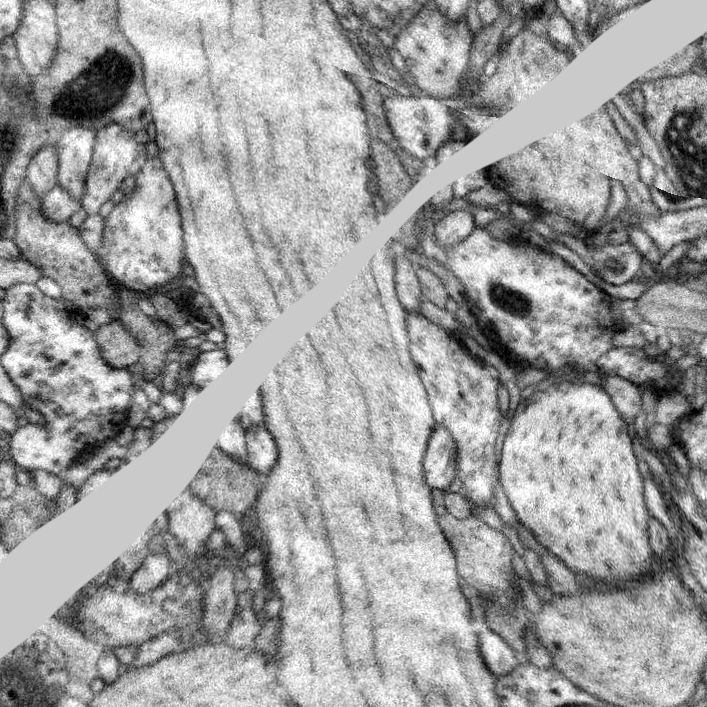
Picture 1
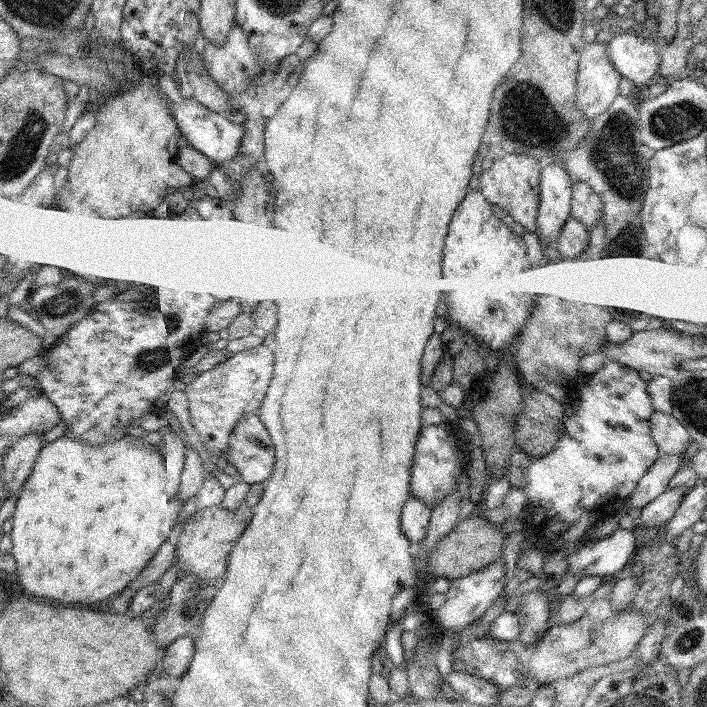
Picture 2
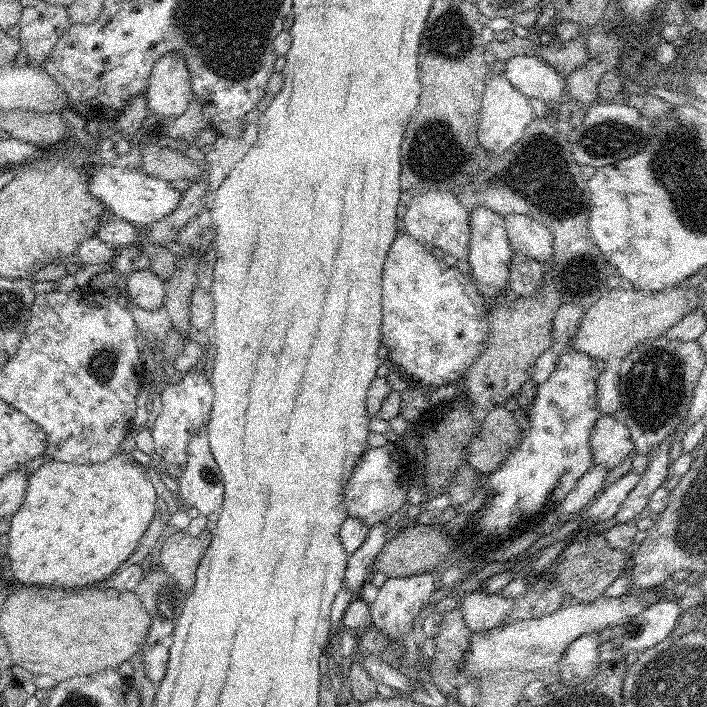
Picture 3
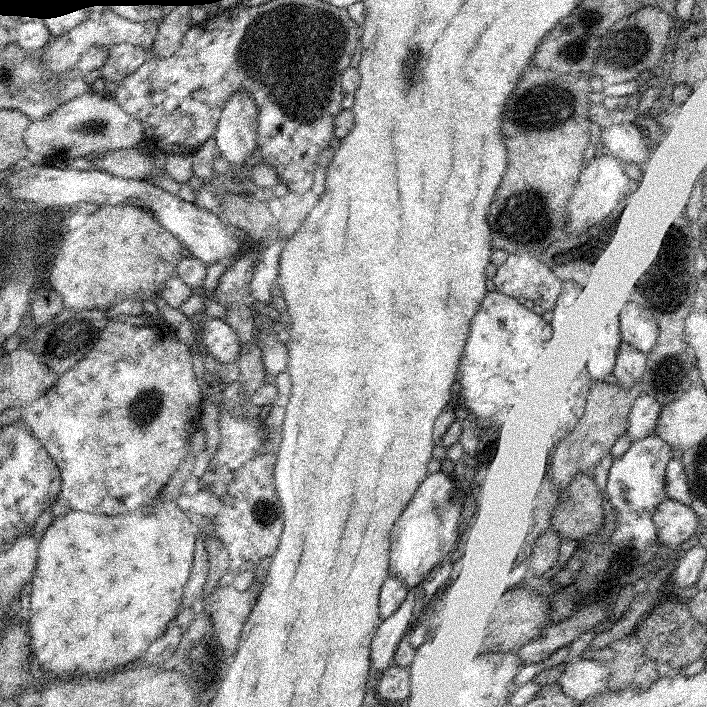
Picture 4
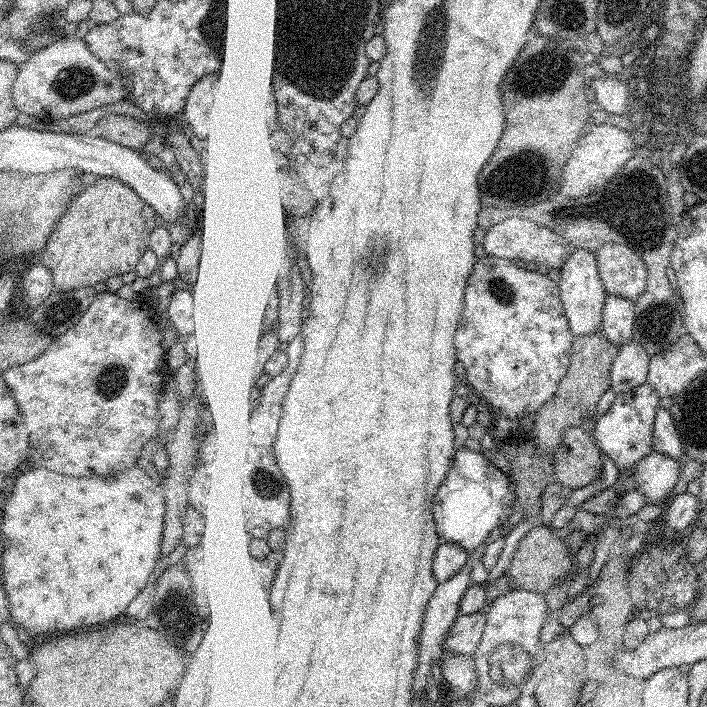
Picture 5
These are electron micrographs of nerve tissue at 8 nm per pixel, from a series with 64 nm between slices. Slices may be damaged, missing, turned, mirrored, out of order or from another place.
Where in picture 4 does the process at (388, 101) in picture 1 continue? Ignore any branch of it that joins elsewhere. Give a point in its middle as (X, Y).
(54, 188)

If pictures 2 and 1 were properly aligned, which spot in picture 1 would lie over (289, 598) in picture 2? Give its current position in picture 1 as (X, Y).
(382, 574)

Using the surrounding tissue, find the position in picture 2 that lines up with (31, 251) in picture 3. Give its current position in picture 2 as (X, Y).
(114, 204)

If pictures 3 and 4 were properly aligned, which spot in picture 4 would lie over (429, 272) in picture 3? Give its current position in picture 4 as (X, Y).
(518, 322)

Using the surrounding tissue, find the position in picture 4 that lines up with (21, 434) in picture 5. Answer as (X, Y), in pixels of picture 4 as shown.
(55, 476)

